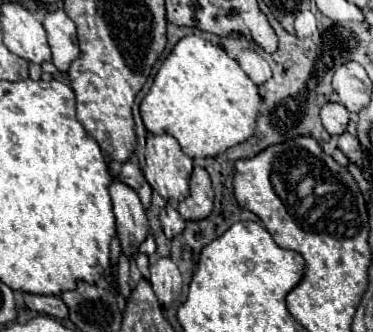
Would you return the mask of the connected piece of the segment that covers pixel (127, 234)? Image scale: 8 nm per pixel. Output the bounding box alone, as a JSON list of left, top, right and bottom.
[109,169,149,255]

